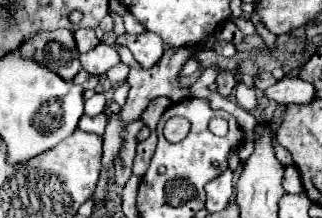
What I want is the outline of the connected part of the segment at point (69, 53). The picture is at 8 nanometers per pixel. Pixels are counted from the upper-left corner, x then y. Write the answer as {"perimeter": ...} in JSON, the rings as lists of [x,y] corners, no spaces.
{"perimeter":[[[72,30],[38,32],[22,44],[20,52],[22,56],[36,58],[64,80],[72,80],[82,68],[78,62],[80,52],[76,48]]]}

